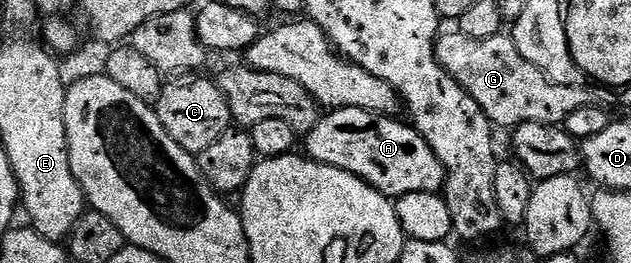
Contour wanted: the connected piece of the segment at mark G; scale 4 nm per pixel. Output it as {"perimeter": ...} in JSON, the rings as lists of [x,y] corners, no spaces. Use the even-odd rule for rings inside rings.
{"perimeter":[[[457,32],[443,33],[435,42],[434,51],[436,60],[457,80],[460,88],[484,108],[488,120],[498,128],[513,128],[529,122],[562,126],[576,108],[592,106],[596,102],[595,91],[582,86],[556,84],[546,77],[536,64],[520,56],[513,37],[505,33],[488,40],[472,40]]]}

